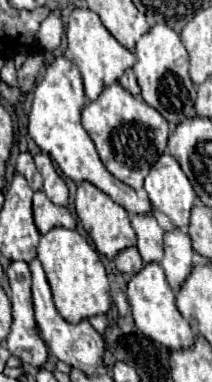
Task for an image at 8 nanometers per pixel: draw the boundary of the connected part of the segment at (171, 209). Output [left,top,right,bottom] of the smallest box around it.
[144,154,196,228]

